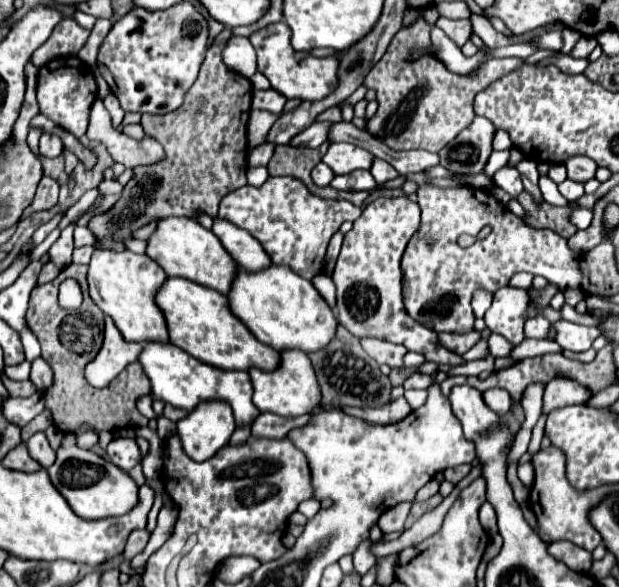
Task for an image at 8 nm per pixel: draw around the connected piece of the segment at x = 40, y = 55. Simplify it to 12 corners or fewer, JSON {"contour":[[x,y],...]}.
{"contour":[[60,20],[32,54],[40,68],[54,58],[76,56],[90,30]]}

